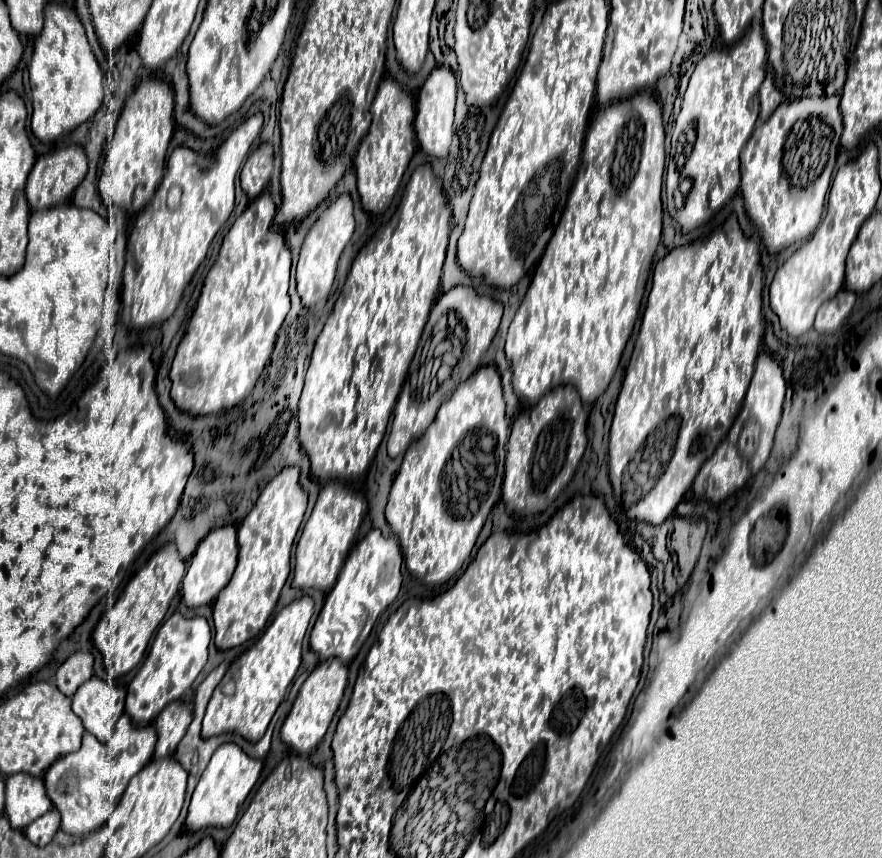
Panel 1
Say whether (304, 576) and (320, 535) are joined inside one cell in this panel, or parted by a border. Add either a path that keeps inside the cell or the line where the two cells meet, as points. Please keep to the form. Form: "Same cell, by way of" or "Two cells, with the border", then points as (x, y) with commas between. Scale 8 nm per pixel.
Same cell, by way of (304, 574)

